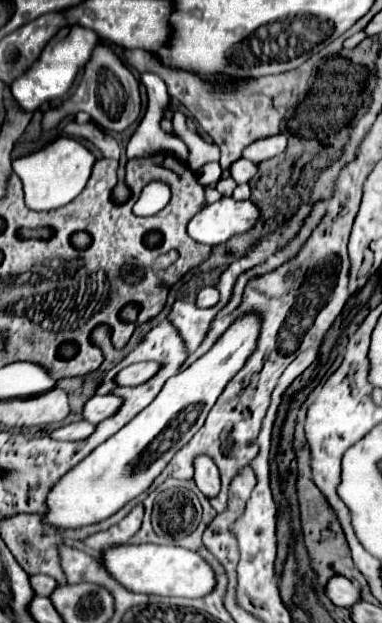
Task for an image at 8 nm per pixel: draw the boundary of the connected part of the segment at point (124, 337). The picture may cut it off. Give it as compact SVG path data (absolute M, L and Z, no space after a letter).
M115 316L115 328L109 328L109 330L111 330L111 342L113 342L113 346L117 350L121 350L129 342L129 338L131 338L131 334L135 330L135 324L123 320L121 316Z

